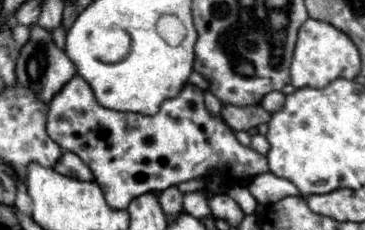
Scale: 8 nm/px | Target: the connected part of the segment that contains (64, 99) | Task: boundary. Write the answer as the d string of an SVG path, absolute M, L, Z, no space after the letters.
M76 74L70 82L64 84L64 88L62 88L62 90L52 98L52 102L48 104L48 122L46 122L46 128L48 128L50 138L52 138L64 152L74 152L74 154L78 154L78 156L90 166L90 170L92 170L92 174L94 174L94 180L102 186L102 192L104 192L104 196L106 196L106 202L108 202L112 208L120 208L120 210L122 210L122 208L128 208L130 200L136 198L136 196L140 196L140 194L154 192L154 190L160 192L160 190L172 186L172 184L180 184L180 182L186 182L186 180L190 180L190 178L208 176L208 174L234 174L234 168L238 166L236 162L240 162L240 172L246 170L246 174L264 174L264 172L268 172L268 160L266 160L266 156L254 152L254 150L248 148L248 146L242 146L242 144L234 138L234 132L226 126L226 122L224 122L220 116L212 116L212 114L206 110L206 106L204 106L204 92L202 92L198 86L192 86L192 84L186 84L184 90L182 90L176 98L166 100L166 102L162 104L162 108L160 108L158 114L154 114L154 116L144 116L144 114L134 114L134 112L108 110L108 108L100 106L100 104L96 102L96 98L94 98L90 86L84 82L82 76Z

